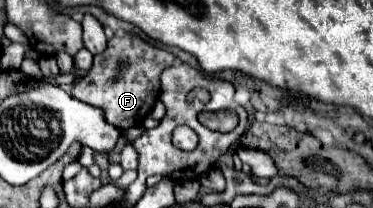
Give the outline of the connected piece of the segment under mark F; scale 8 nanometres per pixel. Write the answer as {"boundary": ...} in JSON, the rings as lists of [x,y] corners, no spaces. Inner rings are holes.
{"boundary":[[[125,33],[123,37],[109,39],[107,49],[101,55],[95,55],[93,67],[73,85],[71,95],[87,105],[103,109],[105,119],[117,129],[129,129],[139,125],[141,119],[153,109],[159,97],[159,75],[165,67],[171,67],[173,61],[173,53],[153,47],[137,35]],[[117,73],[121,79],[115,79]]]}

